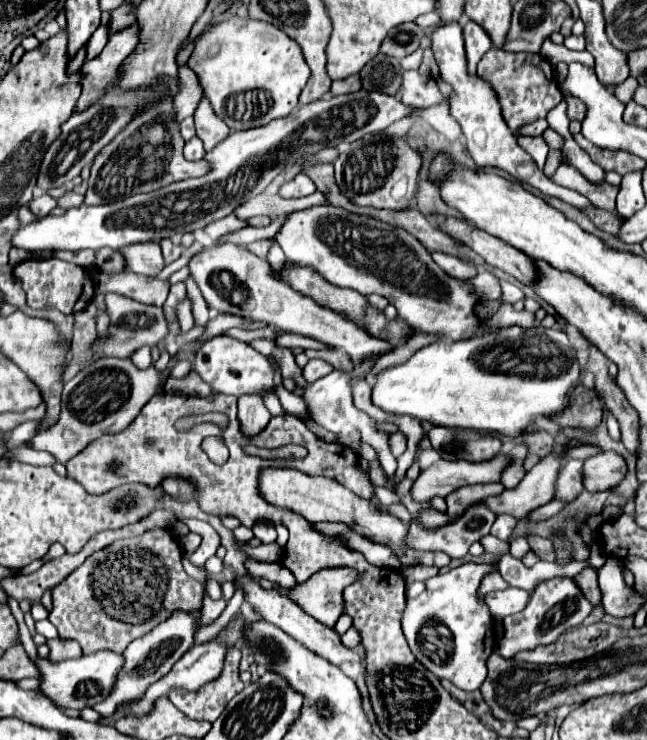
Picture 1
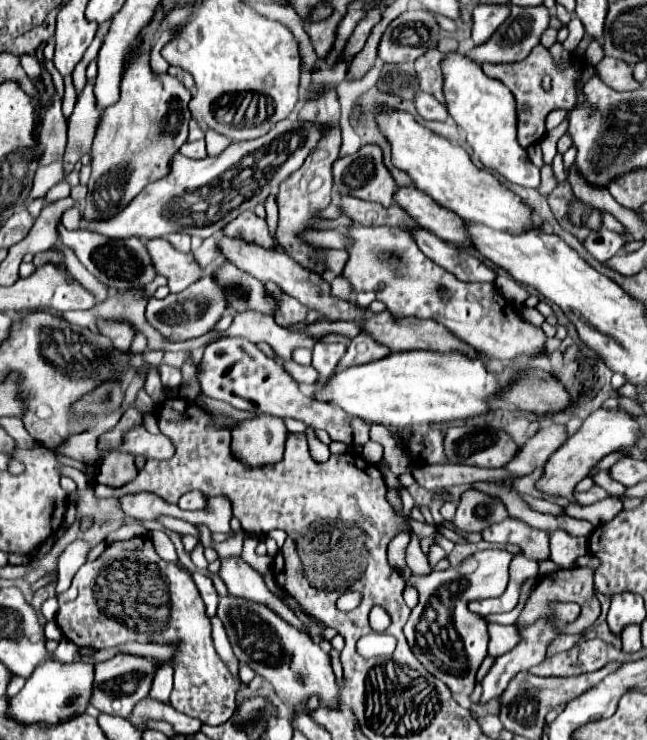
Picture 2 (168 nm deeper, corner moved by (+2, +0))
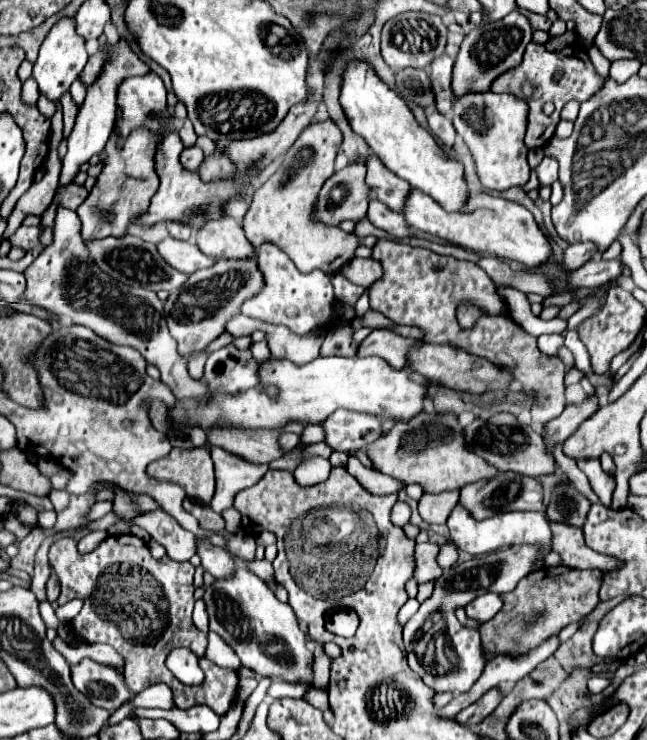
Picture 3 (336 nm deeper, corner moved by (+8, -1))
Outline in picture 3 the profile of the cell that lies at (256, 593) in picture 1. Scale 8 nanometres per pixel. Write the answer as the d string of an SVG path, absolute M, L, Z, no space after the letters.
M198 539L198 555L202 559L202 567L216 579L230 579L232 571L236 571L232 555L224 547L210 545L208 539Z

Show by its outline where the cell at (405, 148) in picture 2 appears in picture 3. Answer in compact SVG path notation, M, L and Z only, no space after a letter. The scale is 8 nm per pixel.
M354 61L346 69L340 103L352 129L364 137L374 155L392 173L408 181L414 189L432 195L432 199L444 205L446 211L460 211L464 199L468 199L468 183L464 179L462 163L442 151L434 137L416 123L404 99L400 99L398 93L390 91L366 63Z

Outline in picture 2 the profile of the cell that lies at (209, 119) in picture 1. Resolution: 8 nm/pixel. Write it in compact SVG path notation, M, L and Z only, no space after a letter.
M206 130L206 148L208 148L210 156L222 154L228 146L230 146L230 140L226 136L220 136L220 134L214 134L212 130Z

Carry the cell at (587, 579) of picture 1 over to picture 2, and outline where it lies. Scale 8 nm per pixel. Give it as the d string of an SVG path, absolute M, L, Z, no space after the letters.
M568 568L568 570L556 570L556 572L550 572L550 574L542 576L536 582L536 588L532 590L532 594L528 596L524 610L516 620L516 626L524 628L524 626L530 626L530 624L536 624L538 620L548 620L550 622L550 618L554 618L554 612L550 608L552 602L576 602L582 608L580 616L574 622L566 624L562 630L558 630L558 634L580 634L580 632L584 632L588 626L592 626L596 622L596 618L600 614L600 602L594 594L592 578L594 578L592 568Z

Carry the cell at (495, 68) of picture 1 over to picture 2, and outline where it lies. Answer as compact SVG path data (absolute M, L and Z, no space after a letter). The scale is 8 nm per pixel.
M538 44L528 58L512 64L486 64L482 66L484 74L500 80L514 94L518 104L518 140L522 146L532 146L542 140L546 134L546 116L556 108L574 108L578 100L578 82L584 72L584 64L578 56L572 56L570 62L560 68L550 50Z

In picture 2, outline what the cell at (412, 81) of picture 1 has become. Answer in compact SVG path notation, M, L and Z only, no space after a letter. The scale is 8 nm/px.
M418 90L416 98L416 110L418 114L424 118L424 120L434 120L434 122L446 122L450 116L448 116L448 110L444 104L440 104L434 96Z

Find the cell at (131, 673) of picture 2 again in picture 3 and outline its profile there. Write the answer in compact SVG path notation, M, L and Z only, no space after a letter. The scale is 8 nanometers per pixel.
M82 659L78 665L72 665L72 681L74 687L92 701L92 705L108 709L110 713L134 695L116 665L104 665L92 659Z

